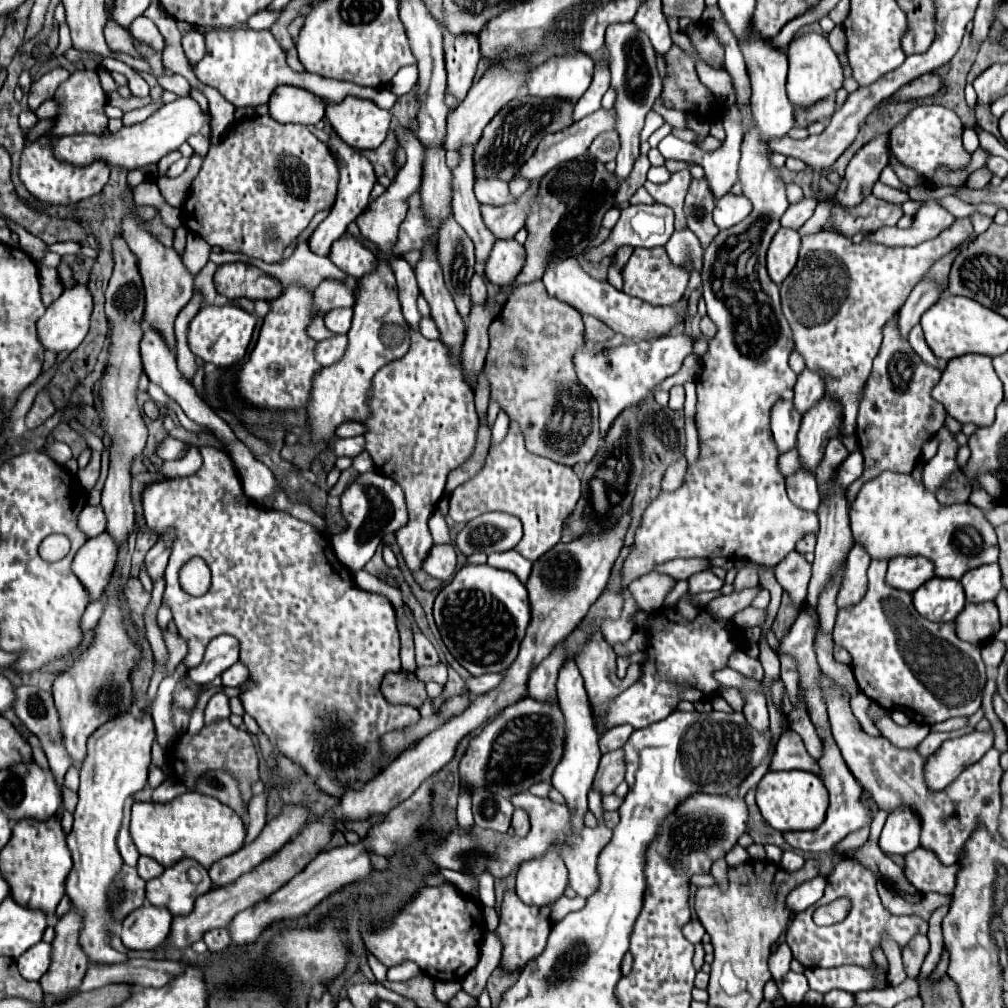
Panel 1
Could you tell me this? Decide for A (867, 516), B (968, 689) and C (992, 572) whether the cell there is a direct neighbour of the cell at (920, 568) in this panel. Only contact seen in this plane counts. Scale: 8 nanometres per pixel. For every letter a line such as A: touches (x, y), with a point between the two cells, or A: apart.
A: touches (916, 555)
B: touches (890, 584)
C: apart

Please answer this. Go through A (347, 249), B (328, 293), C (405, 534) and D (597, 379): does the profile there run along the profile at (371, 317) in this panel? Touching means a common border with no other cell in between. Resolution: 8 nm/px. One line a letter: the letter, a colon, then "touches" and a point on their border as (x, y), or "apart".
A: touches (369, 272)
B: touches (355, 299)
C: touches (378, 371)
D: apart

